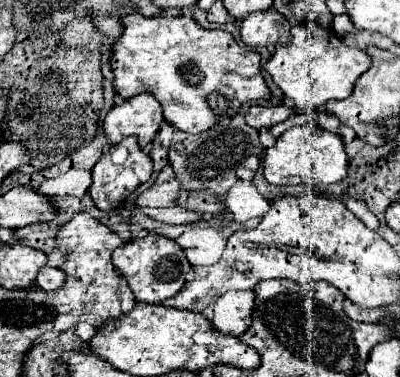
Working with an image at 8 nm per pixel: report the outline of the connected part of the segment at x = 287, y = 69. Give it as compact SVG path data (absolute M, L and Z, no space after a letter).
M305 23L291 29L291 43L273 49L273 57L265 69L279 85L287 99L295 101L295 107L303 113L311 113L333 99L347 99L353 91L355 81L369 69L371 57L357 47L343 45L341 37L333 31L323 29L317 23Z

